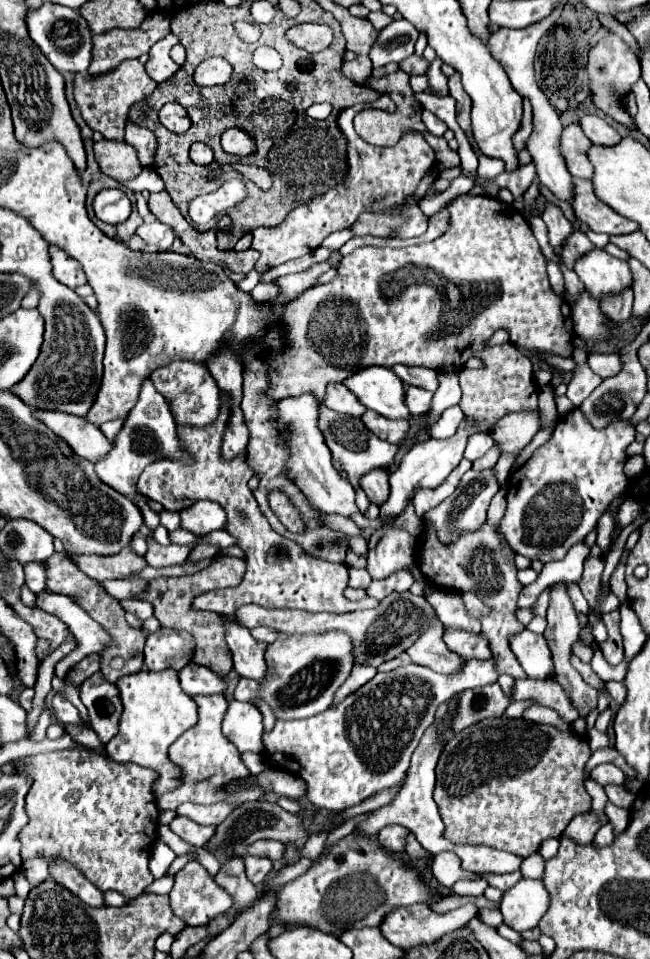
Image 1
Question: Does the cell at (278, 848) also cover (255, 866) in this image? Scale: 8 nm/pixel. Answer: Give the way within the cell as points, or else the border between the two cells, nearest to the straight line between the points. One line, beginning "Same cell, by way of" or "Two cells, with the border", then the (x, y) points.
Two cells, with the border (247, 855), (265, 857), (271, 859), (273, 862)

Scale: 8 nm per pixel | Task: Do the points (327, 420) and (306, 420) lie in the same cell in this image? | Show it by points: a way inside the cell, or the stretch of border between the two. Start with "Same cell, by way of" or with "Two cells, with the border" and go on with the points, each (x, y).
Two cells, with the border (320, 404), (319, 415), (317, 418), (318, 427), (320, 428), (322, 435), (324, 436), (328, 449), (330, 449), (331, 451), (333, 461)

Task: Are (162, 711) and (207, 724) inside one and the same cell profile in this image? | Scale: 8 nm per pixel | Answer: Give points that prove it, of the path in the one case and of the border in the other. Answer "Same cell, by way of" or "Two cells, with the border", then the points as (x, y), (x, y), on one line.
Two cells, with the border (190, 724), (194, 724), (195, 722), (197, 722), (197, 705), (195, 700), (192, 699), (192, 696)

